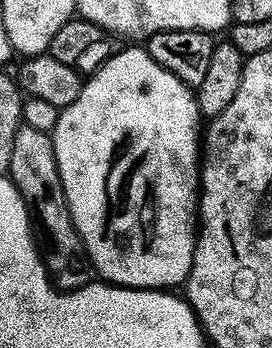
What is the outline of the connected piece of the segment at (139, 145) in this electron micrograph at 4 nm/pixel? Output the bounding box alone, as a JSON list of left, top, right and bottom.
[50,47,201,290]

